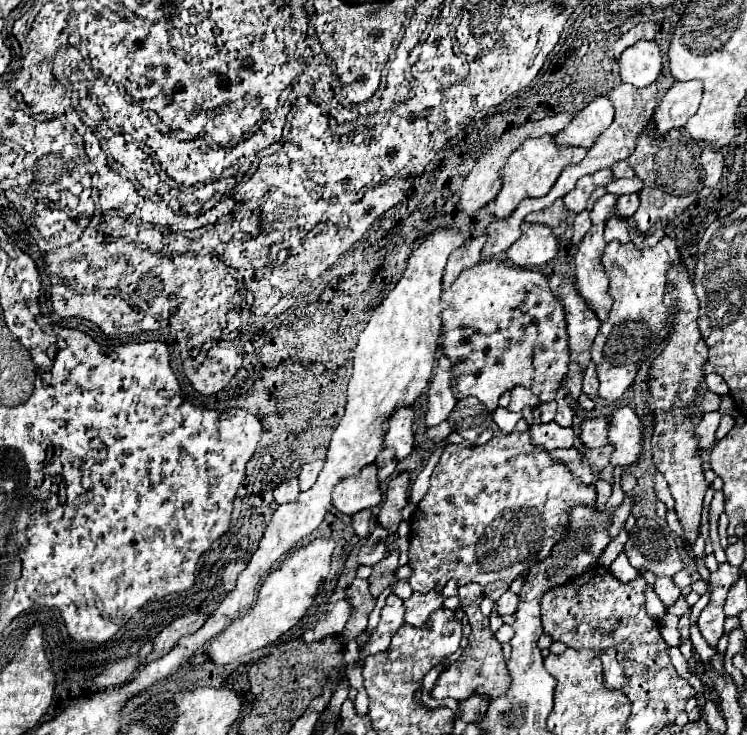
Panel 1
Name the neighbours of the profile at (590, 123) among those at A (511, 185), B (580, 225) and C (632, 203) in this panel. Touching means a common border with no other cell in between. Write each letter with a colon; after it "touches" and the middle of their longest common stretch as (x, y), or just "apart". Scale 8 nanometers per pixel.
A: touches (568, 147)
B: apart
C: apart

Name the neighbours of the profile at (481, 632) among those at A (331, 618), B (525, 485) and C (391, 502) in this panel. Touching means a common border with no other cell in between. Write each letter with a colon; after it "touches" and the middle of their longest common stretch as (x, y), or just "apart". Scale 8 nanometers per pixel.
A: apart
B: touches (472, 582)
C: apart

